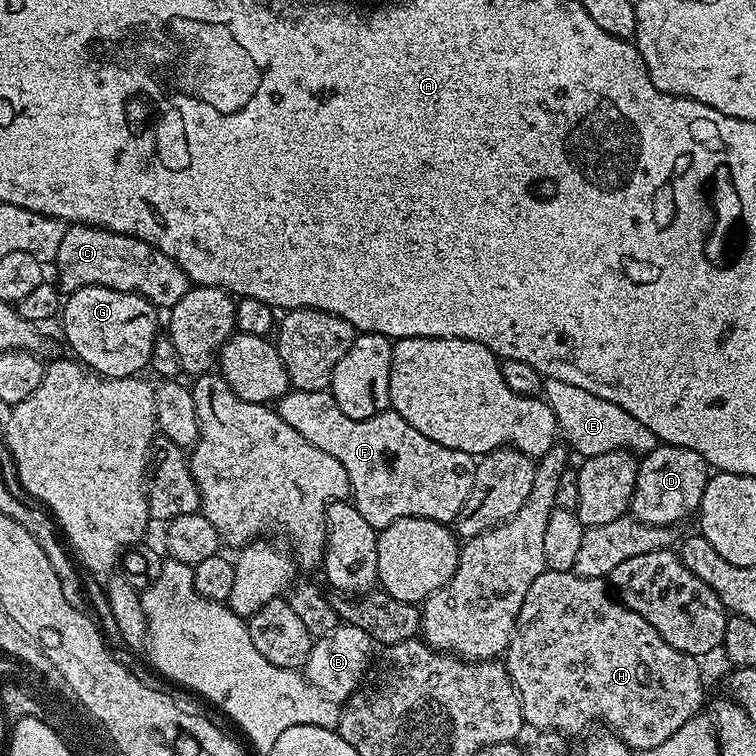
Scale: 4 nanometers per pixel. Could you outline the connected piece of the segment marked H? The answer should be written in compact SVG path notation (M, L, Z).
M546 570L530 582L506 653L506 667L529 729L559 732L573 738L592 720L601 720L601 725L615 732L637 753L662 746L690 718L701 715L704 676L700 664L697 657L674 650L642 614L634 614L634 610L621 604L601 577L577 576L575 571Z

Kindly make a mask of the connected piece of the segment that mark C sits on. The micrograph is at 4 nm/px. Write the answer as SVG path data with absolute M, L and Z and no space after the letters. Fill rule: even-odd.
M89 224L65 227L54 267L61 293L77 292L79 288L86 286L137 292L160 310L171 310L188 293L190 287L189 278L182 266L178 266L174 258L162 254L162 250L142 242L136 236L118 234Z

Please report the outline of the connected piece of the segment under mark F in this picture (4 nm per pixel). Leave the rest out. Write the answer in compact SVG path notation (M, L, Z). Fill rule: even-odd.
M289 390L275 401L274 411L280 415L282 422L286 422L286 426L294 426L306 442L318 446L318 450L326 450L326 454L342 462L342 470L346 470L352 487L351 503L374 529L390 526L390 522L398 518L430 518L439 524L451 525L470 494L470 486L474 486L477 457L462 450L450 450L450 446L438 446L438 442L430 442L426 434L418 434L418 430L414 430L414 426L410 426L410 422L403 420L397 412L379 412L374 418L365 420L346 418L328 390Z

